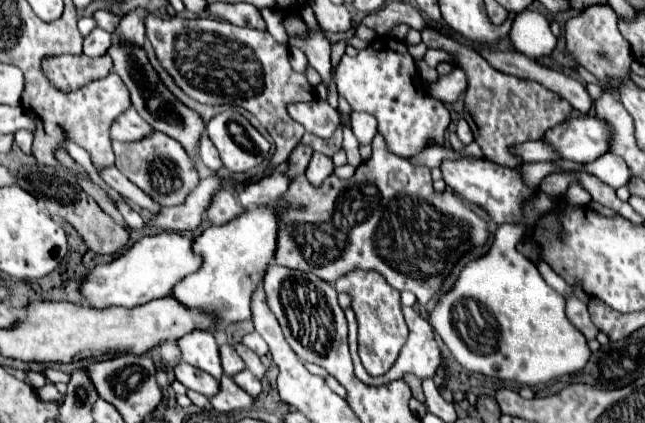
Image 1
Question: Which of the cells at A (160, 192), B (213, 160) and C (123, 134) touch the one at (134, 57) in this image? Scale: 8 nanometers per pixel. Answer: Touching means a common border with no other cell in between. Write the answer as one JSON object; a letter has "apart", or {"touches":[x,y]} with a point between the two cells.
{"A":{"touches":[176,141]},"B":{"touches":[198,141]},"C":{"touches":[142,118]}}

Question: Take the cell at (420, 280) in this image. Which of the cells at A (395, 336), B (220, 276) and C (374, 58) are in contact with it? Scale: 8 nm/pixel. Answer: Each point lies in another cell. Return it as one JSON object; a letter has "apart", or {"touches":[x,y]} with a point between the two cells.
{"A":{"touches":[374,271]},"B":{"touches":[279,222]},"C":{"touches":[390,149]}}

